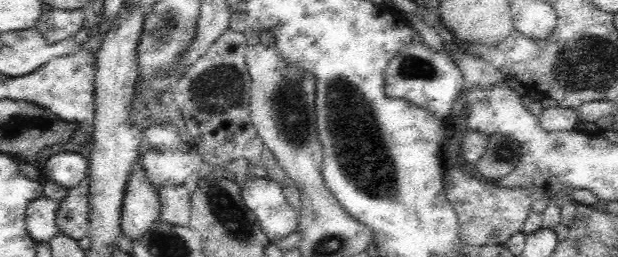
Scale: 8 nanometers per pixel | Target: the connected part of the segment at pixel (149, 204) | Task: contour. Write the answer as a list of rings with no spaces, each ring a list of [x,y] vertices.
[[[138,162],[134,164],[130,177],[128,184],[126,184],[126,194],[124,198],[124,206],[122,208],[121,222],[123,236],[127,236],[134,240],[139,236],[142,236],[142,233],[148,232],[160,222],[162,208],[157,190],[152,187],[152,184],[148,181],[146,172],[144,172],[142,166]]]

